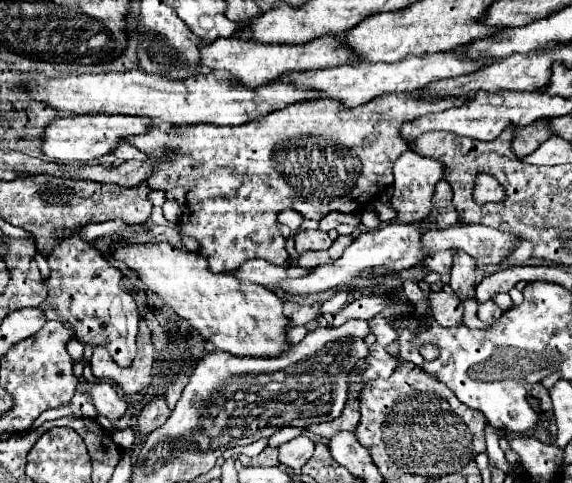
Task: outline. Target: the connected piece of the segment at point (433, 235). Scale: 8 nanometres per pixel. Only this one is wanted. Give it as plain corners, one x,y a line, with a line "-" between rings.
467,225
449,227
447,231
429,231
423,235
421,245
425,247
425,257
445,249
463,249
479,263
489,265
501,263
503,255
517,247
517,237
483,225

